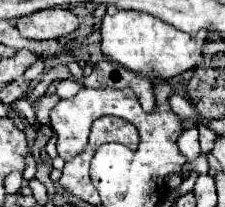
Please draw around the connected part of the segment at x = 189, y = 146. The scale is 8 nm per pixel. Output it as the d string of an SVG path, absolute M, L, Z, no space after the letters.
M189 128L179 136L179 150L183 150L183 156L191 162L199 156L199 134L197 128Z

